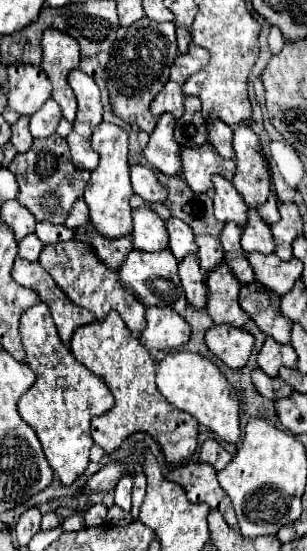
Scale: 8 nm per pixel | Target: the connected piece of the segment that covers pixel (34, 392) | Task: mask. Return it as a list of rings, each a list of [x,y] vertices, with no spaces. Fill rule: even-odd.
[[[40,302],[32,308],[28,308],[22,318],[20,318],[20,336],[22,336],[22,344],[26,350],[26,364],[34,370],[36,374],[36,382],[24,392],[24,396],[18,402],[18,412],[22,416],[22,420],[26,424],[30,424],[36,434],[38,440],[42,442],[42,450],[52,466],[54,472],[58,472],[58,478],[62,484],[72,484],[88,466],[88,456],[90,456],[90,446],[92,446],[92,436],[90,436],[90,418],[104,414],[106,410],[110,410],[114,406],[114,398],[112,392],[108,388],[108,384],[104,382],[102,376],[96,376],[92,370],[88,370],[84,364],[80,364],[70,348],[66,348],[56,332],[56,324],[50,316],[50,308]]]

